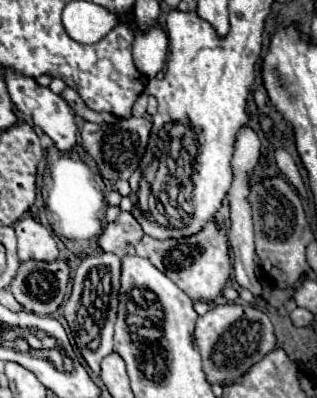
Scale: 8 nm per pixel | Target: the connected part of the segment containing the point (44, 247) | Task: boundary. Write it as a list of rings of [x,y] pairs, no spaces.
[[[24,216],[16,222],[16,238],[18,238],[18,258],[20,260],[56,260],[58,246],[54,234],[34,220],[32,216]]]

